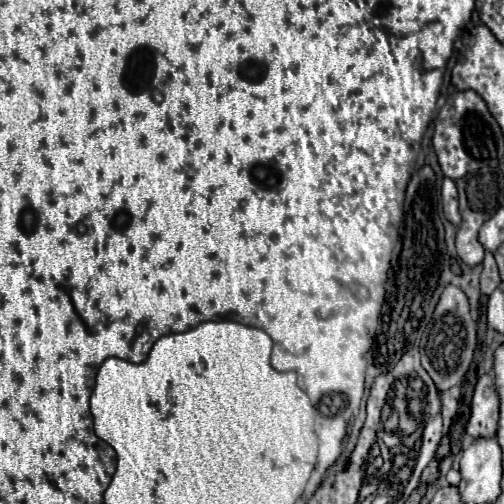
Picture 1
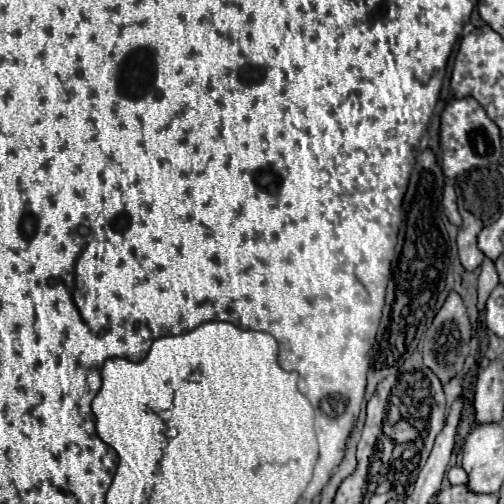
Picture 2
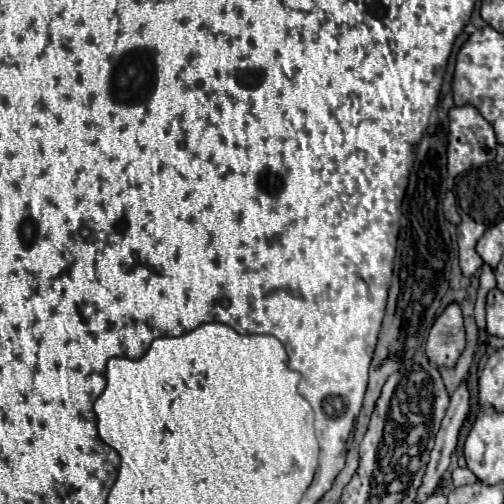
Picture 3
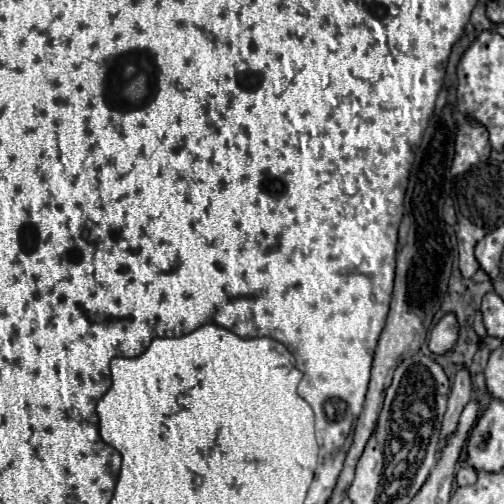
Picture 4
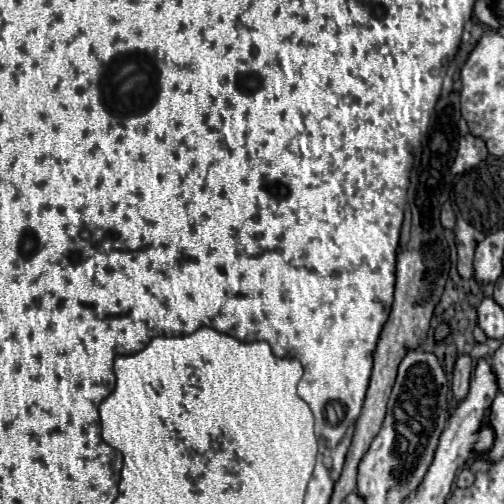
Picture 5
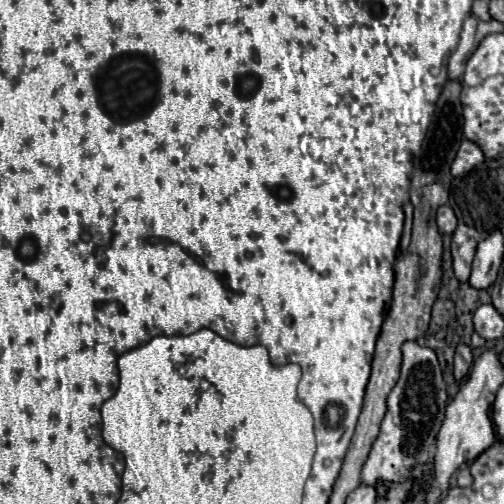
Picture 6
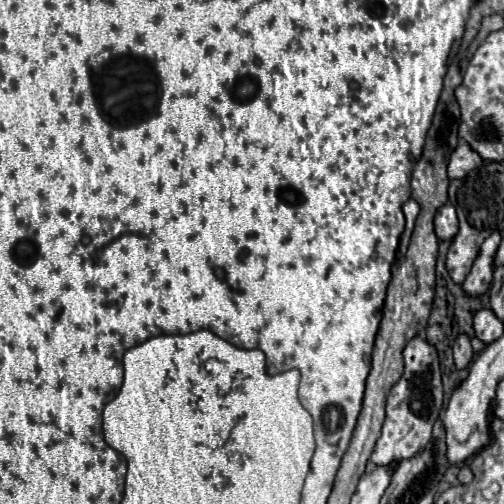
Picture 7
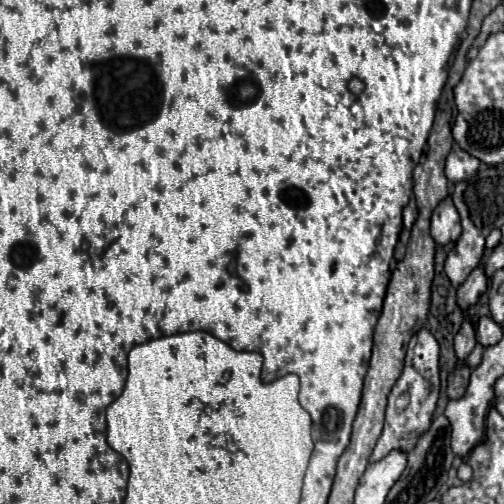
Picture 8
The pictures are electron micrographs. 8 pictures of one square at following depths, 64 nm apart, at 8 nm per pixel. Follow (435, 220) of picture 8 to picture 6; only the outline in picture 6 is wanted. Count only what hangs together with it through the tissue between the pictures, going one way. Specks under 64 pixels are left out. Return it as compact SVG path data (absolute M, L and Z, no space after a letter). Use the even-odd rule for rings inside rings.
M440 206L440 208L438 208L436 222L438 222L440 234L452 234L452 232L456 230L456 216L454 216L454 210L452 210L450 206Z

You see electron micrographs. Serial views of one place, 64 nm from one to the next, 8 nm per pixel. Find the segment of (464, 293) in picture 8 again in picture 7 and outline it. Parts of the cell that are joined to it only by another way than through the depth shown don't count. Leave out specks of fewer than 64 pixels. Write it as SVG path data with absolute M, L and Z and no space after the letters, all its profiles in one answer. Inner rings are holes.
M492 232L484 240L484 244L480 248L480 256L476 258L476 264L472 266L468 278L462 284L462 290L468 296L474 298L474 296L480 296L488 290L488 286L492 282L492 272L494 272L494 254L500 246L500 240L502 240L502 236L498 232Z

